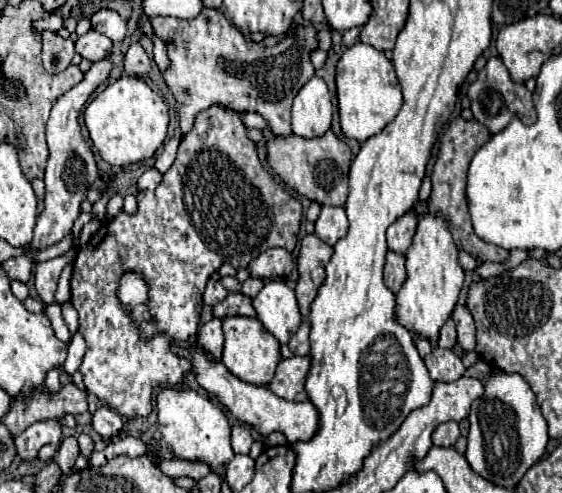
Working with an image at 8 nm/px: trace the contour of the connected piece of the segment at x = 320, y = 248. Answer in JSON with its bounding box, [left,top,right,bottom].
[295,234,333,320]

